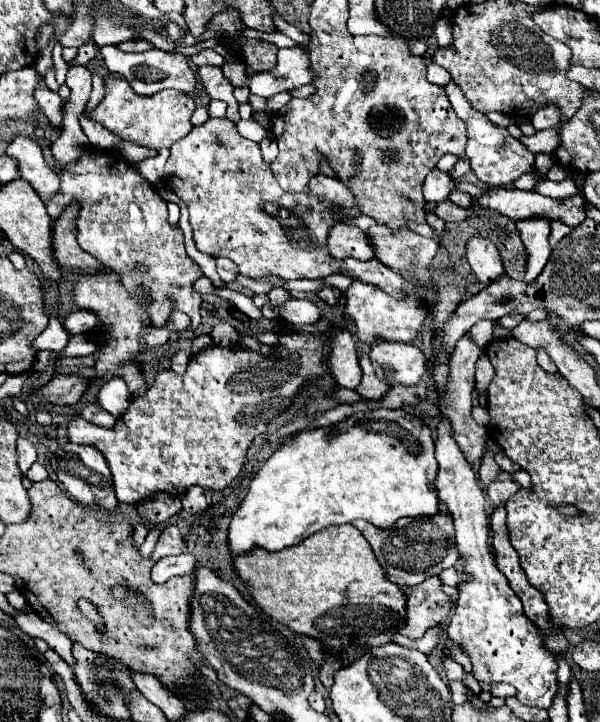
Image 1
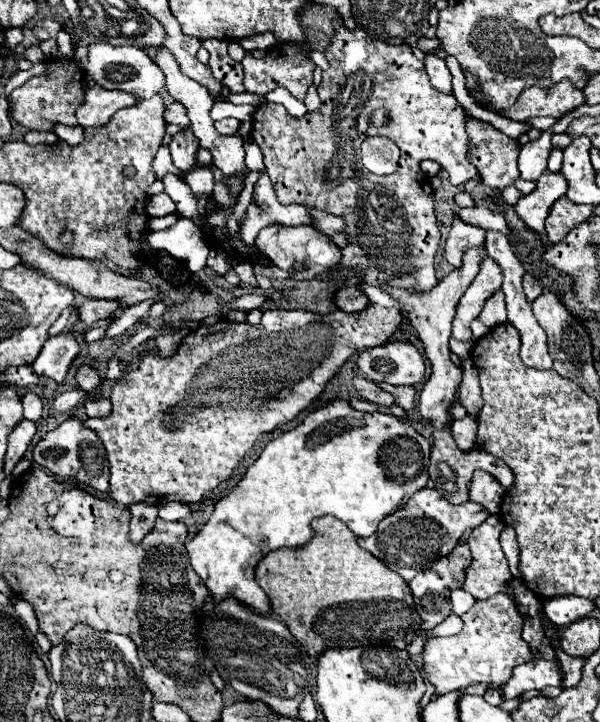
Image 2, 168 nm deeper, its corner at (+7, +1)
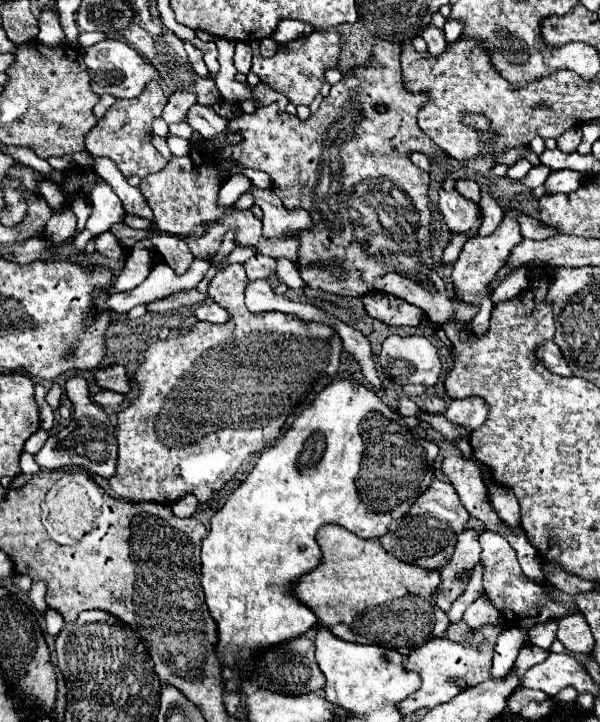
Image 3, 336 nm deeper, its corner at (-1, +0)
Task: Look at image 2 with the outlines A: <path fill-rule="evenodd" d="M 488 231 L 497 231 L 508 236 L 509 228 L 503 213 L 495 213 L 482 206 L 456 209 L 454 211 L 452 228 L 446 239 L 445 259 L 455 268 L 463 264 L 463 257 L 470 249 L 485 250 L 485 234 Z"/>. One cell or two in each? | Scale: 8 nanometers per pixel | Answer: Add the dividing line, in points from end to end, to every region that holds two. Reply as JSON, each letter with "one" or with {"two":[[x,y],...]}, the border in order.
{"A":{"two":[[454,215],[469,224],[479,226],[487,231]]}}

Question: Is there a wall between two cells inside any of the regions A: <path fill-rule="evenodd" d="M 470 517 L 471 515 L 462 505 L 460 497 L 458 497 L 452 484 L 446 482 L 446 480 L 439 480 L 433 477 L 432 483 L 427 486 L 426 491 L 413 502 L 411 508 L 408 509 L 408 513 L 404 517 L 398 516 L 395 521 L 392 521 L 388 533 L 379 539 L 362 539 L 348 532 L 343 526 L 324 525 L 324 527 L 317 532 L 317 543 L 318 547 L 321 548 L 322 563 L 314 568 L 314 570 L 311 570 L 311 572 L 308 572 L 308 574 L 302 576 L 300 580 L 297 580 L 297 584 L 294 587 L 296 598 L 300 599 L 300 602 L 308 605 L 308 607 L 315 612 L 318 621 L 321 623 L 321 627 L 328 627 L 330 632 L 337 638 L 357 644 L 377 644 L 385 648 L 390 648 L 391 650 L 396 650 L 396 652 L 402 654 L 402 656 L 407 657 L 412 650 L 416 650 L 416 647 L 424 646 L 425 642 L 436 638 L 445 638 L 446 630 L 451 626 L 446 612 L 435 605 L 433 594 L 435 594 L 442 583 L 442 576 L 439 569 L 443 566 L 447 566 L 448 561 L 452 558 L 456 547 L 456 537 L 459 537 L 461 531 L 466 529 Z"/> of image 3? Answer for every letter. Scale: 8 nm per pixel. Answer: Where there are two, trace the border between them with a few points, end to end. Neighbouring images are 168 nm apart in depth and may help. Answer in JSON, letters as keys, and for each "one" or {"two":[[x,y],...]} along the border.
{"A":{"two":[[379,539],[378,541],[395,557],[427,569],[438,569]]}}

